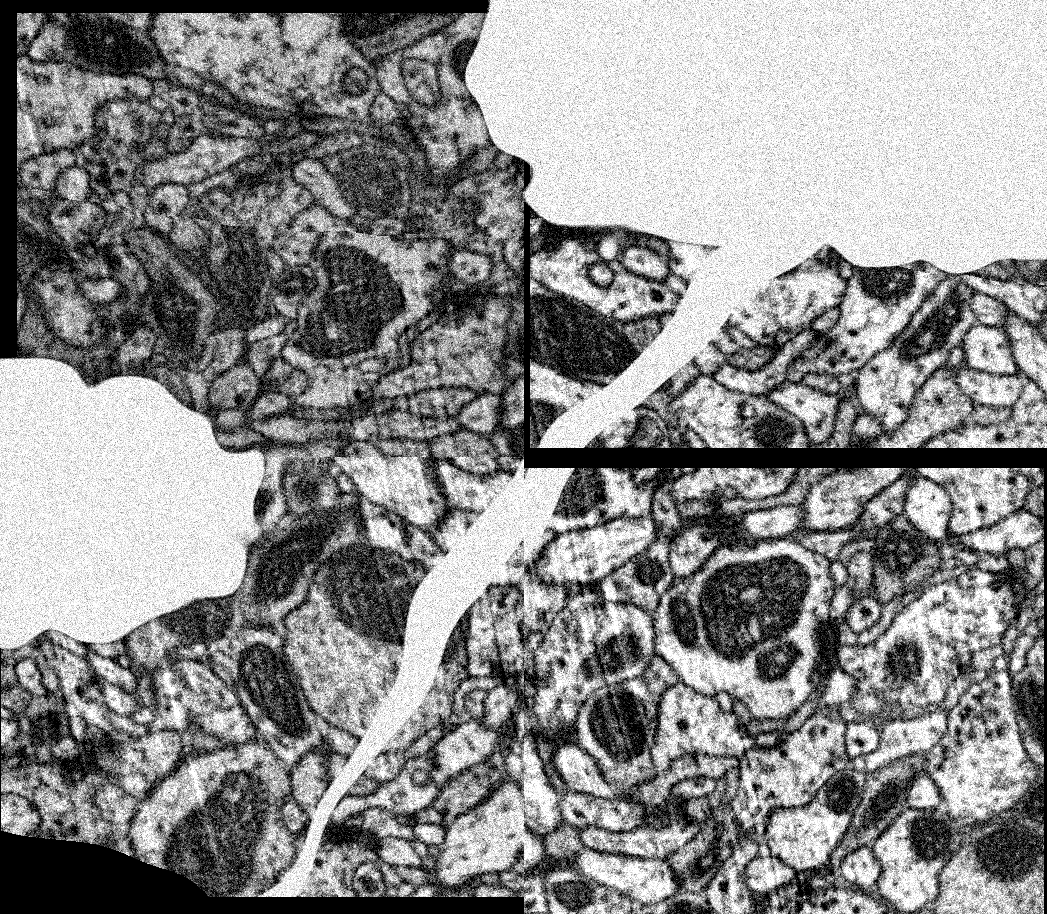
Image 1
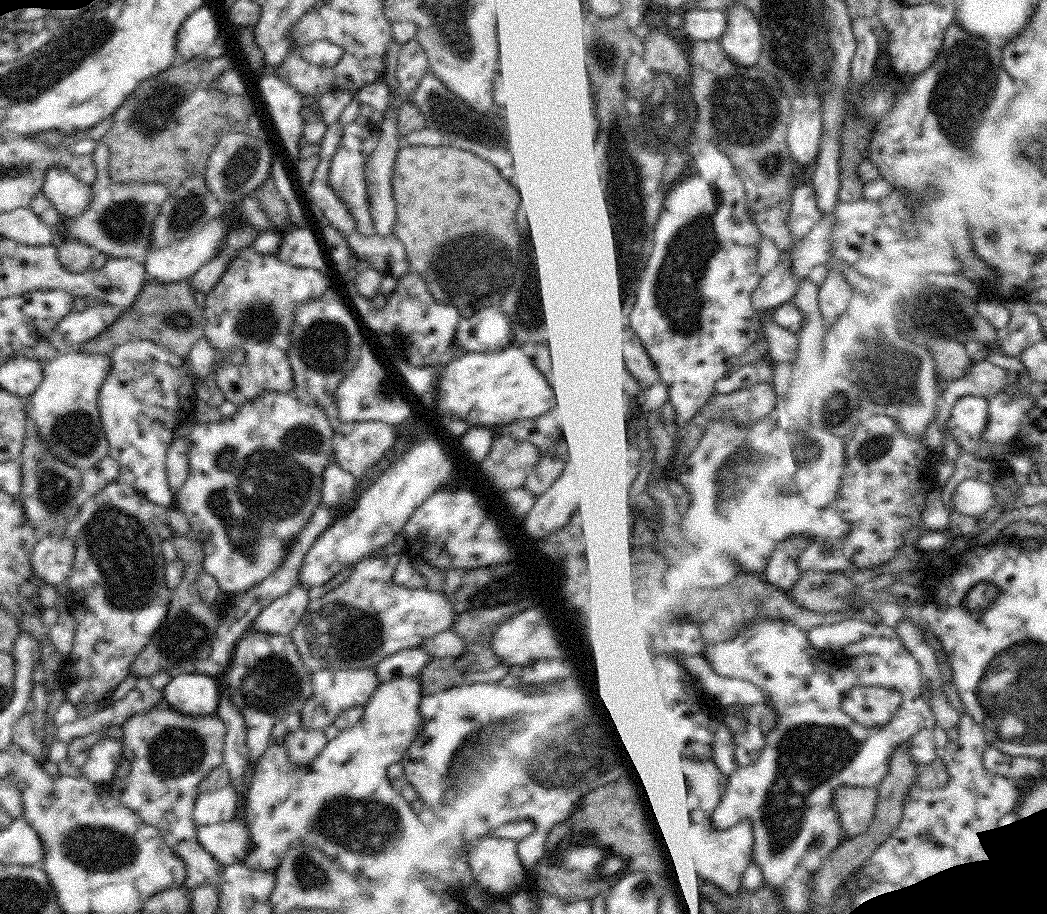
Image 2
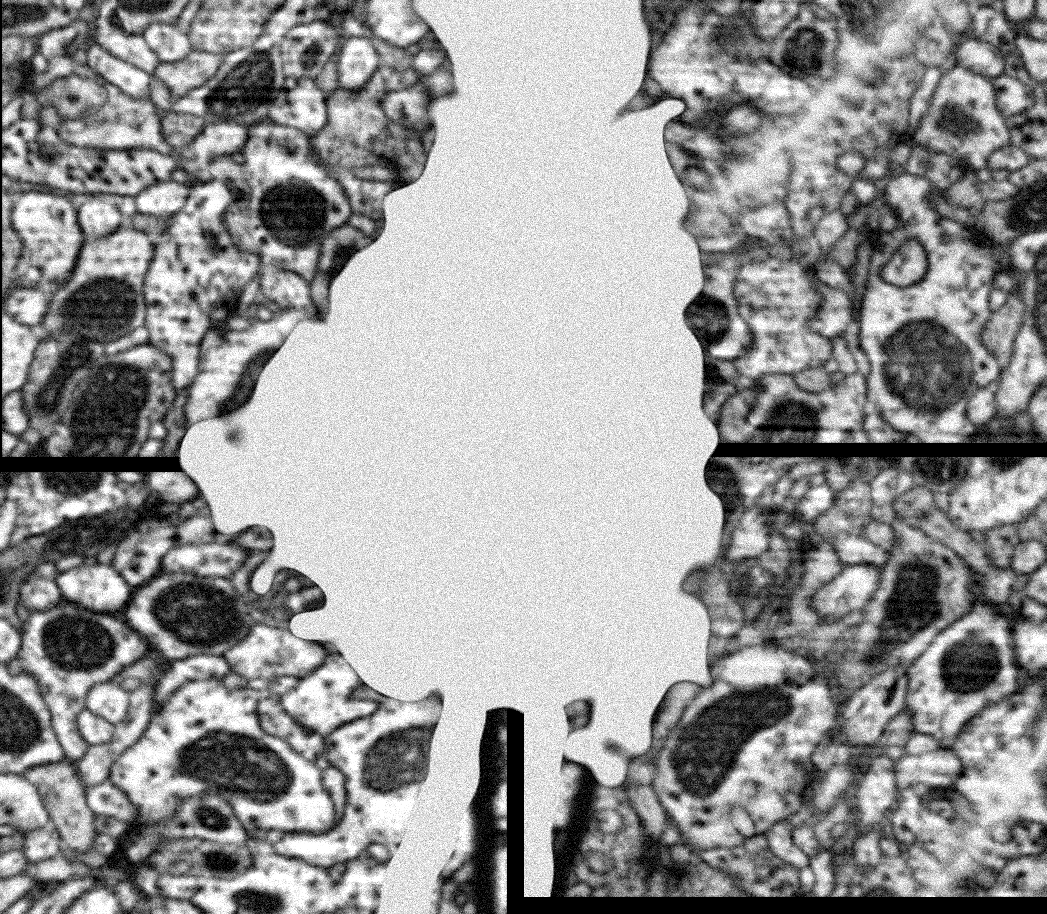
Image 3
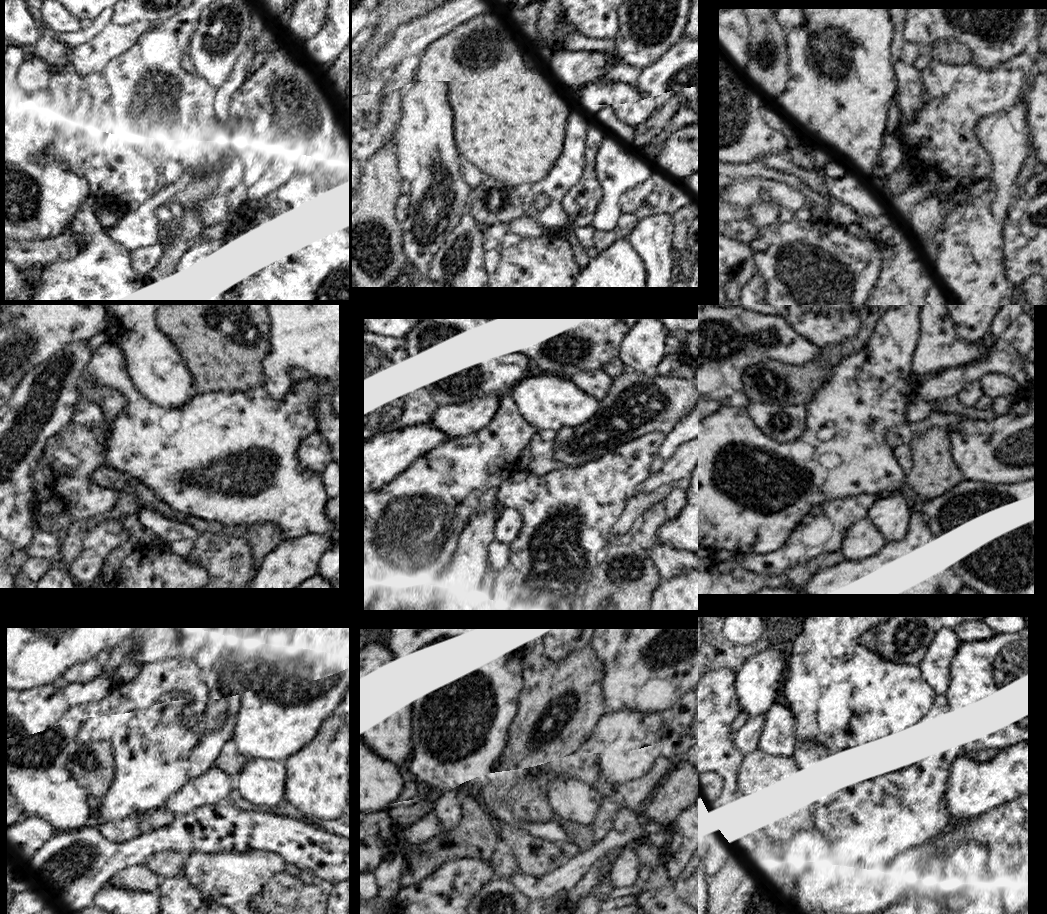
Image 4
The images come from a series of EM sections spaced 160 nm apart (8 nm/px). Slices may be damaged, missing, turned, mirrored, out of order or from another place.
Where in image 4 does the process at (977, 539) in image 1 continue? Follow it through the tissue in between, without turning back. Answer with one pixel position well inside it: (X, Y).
(644, 348)

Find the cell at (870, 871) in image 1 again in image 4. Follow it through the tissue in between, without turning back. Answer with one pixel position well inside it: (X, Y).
(264, 783)

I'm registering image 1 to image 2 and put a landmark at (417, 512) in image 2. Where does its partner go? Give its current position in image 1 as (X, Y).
(643, 505)

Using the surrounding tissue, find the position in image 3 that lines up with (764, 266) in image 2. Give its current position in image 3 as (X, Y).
(806, 787)

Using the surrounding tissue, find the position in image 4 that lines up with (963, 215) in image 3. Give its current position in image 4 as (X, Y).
(817, 181)

